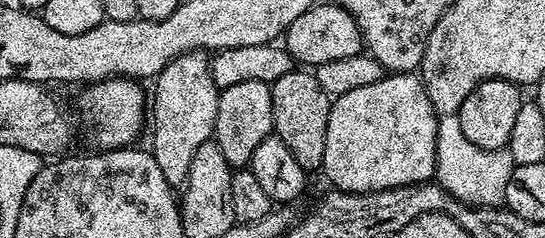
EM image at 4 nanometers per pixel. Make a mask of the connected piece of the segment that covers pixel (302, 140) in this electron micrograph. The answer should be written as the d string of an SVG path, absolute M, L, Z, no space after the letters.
M294 69L277 78L271 84L273 93L273 134L285 141L293 158L309 173L322 168L325 161L325 133L329 129L329 113L333 102L332 96L317 85L317 77L310 70Z

